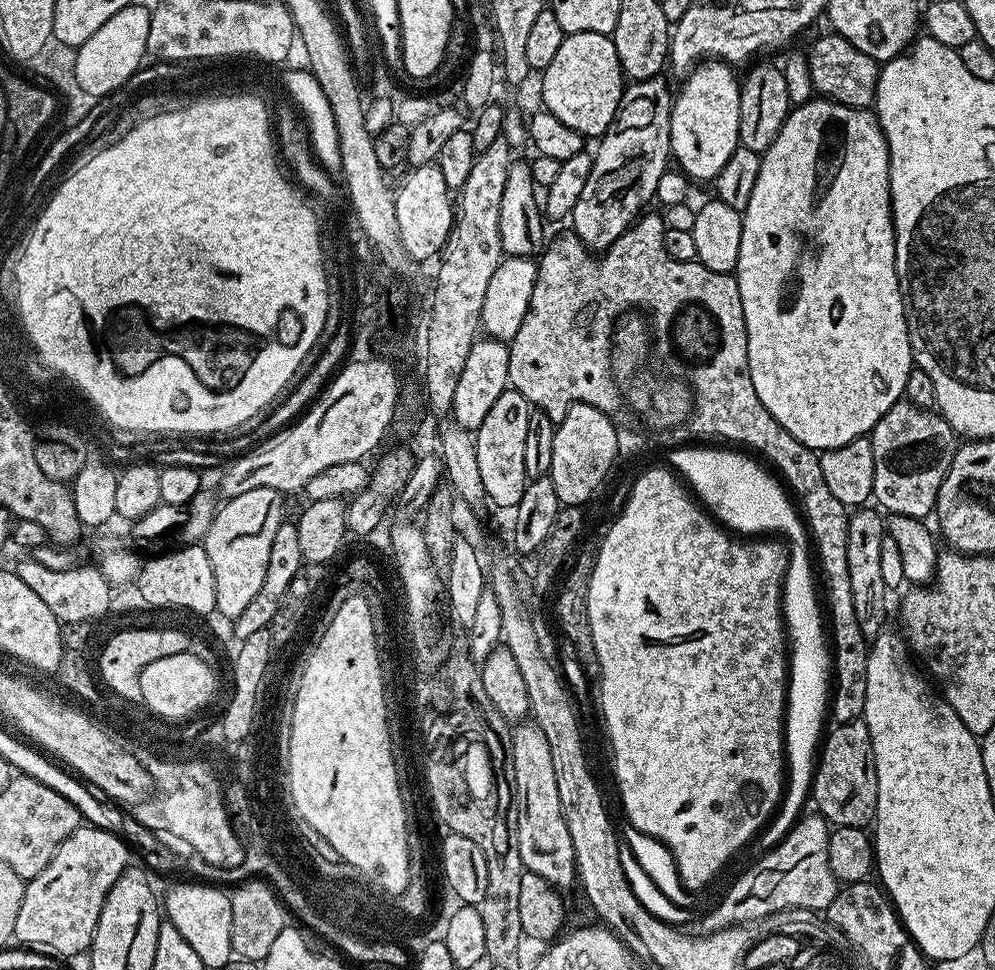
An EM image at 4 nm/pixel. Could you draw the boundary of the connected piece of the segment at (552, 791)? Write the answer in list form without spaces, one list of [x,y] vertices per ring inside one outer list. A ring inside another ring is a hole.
[[[520,722],[512,728],[514,786],[516,787],[516,841],[525,869],[553,888],[565,890],[577,879],[574,846],[559,804],[558,787],[549,743],[536,723]]]

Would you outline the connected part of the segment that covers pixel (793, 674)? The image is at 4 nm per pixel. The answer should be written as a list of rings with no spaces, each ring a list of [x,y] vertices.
[[[807,531],[796,536],[788,549],[789,561],[783,594],[785,633],[789,645],[789,681],[786,685],[784,725],[787,784],[778,813],[757,839],[759,842],[756,848],[760,854],[771,851],[783,840],[799,817],[804,800],[807,801],[823,733],[822,720],[828,712],[832,688],[832,654],[822,604],[821,601],[820,604],[818,602],[814,586]]]

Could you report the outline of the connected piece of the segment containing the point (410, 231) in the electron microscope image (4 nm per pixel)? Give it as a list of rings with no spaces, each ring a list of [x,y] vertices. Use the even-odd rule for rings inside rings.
[[[435,162],[415,165],[411,171],[404,185],[394,192],[398,232],[408,254],[415,261],[424,262],[431,256],[439,257],[444,250],[454,221],[454,200],[448,197],[451,195],[446,178],[442,178],[442,170]]]

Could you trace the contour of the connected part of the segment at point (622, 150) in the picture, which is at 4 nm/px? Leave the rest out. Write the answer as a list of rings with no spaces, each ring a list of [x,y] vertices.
[[[651,76],[649,80],[633,80],[627,85],[620,99],[620,108],[616,111],[616,118],[608,128],[603,136],[599,137],[597,148],[594,148],[594,155],[592,157],[592,169],[586,178],[586,186],[582,186],[582,194],[578,194],[578,202],[574,206],[570,215],[570,228],[575,232],[576,237],[584,243],[585,249],[588,250],[603,250],[609,248],[610,245],[620,237],[627,228],[641,215],[642,210],[649,203],[653,203],[656,191],[658,190],[658,178],[662,178],[664,167],[666,166],[666,158],[672,150],[672,143],[670,142],[670,118],[672,117],[672,101],[674,99],[673,93],[668,93],[668,84],[664,78],[660,76]]]

